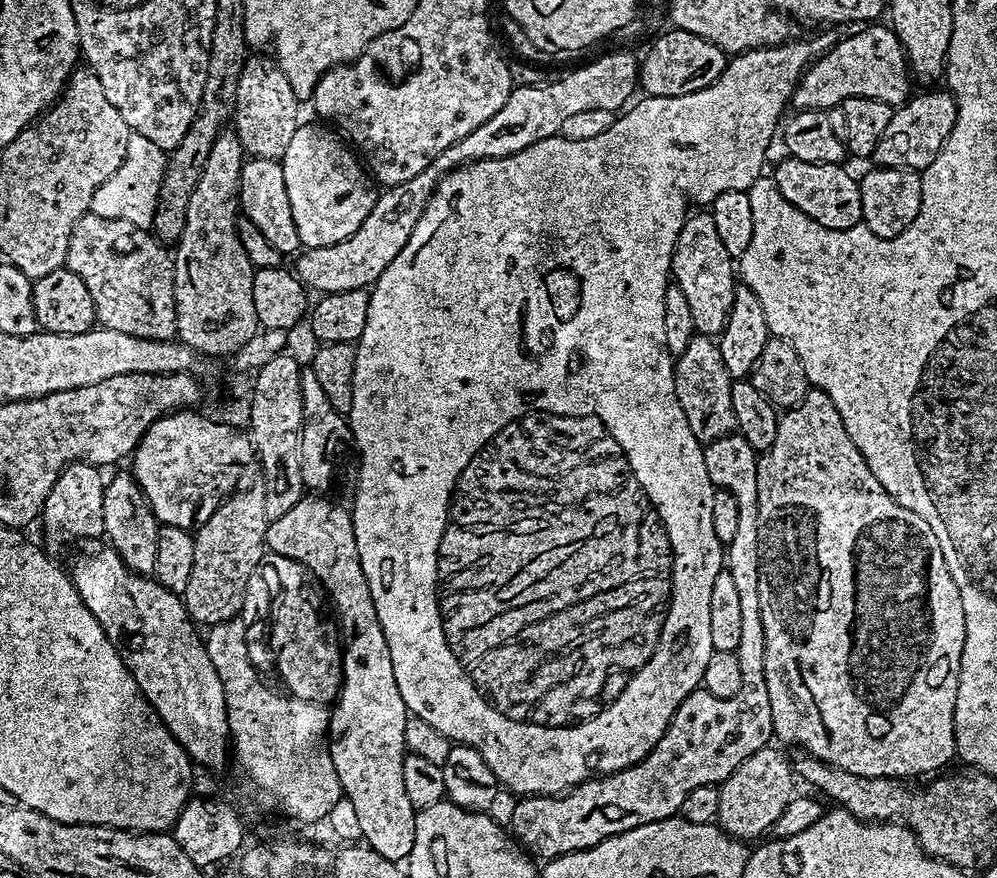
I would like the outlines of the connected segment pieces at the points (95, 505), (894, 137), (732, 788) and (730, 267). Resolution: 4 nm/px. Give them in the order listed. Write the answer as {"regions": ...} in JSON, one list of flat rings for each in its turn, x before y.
{"regions":[[[77,462,67,464,54,482,54,490,44,503,44,540,47,551,56,554,59,548,68,548,79,540,96,540,104,536,104,485,106,476,95,464]],[[932,88,924,91,924,94,913,95,907,103,899,105,893,111,885,133,879,138,871,155,877,167,906,168,921,172,934,162,957,121,955,97,947,89,938,89]],[[769,746,750,754,750,758,746,758,746,762,742,762,742,766,738,766,738,770,734,770,734,774,730,774,719,785,720,801,716,820,719,827,737,840,752,842,755,836,763,837,771,833,793,798,793,765,790,760,788,764,787,758,779,752,781,749,775,747]],[[706,210,697,212,700,213,689,215,685,219,679,232,672,255,671,275,686,295,697,333,713,337,723,331,725,322,728,321,730,306,733,305,733,296,738,287,734,282,736,268,734,258,728,255,725,246,719,240,712,214]]]}

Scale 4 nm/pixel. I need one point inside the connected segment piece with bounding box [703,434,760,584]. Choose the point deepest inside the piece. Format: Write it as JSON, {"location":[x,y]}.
{"location":[732,464]}

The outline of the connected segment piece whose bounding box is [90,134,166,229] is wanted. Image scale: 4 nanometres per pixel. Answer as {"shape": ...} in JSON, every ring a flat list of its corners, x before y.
{"shape":[[134,134,128,143,122,166,118,166,118,170,110,174,110,178,106,178,106,182,102,182,98,190,94,190,91,215,125,220,139,228,151,229,165,163,165,149,154,146,154,142,150,142,145,136]]}

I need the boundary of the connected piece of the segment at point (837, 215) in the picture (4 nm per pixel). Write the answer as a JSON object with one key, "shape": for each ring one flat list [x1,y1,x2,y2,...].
{"shape":[[784,158,776,172,774,171,774,179,786,202,802,210,802,214,827,228,846,230,857,227,864,219,860,181,855,175,852,177,846,169,844,164,811,164]]}

